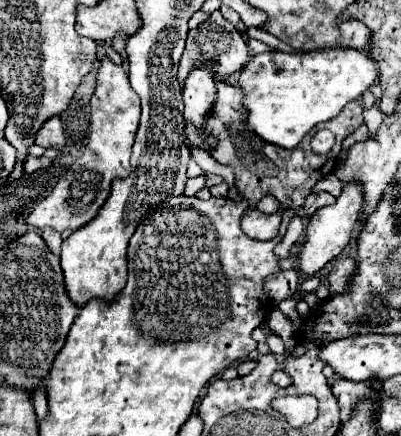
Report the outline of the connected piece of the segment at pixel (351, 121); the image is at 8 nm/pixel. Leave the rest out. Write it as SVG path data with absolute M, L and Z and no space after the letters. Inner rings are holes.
M216 81L216 87L218 87L218 95L216 95L216 105L214 105L214 111L208 119L208 133L218 137L218 145L214 151L210 151L210 147L206 147L202 143L202 133L198 133L196 129L192 129L192 125L186 125L186 137L192 141L192 145L198 145L202 149L206 149L218 163L222 165L230 165L234 167L234 177L236 177L236 187L240 191L240 195L244 199L248 199L249 207L246 211L246 215L241 218L241 228L248 237L254 237L254 239L262 239L262 241L268 241L268 239L274 239L278 235L278 227L280 227L280 219L282 219L282 211L284 207L274 213L274 215L266 215L266 213L260 213L256 209L256 203L266 197L266 195L272 195L280 201L280 205L286 205L286 207L302 207L304 199L312 193L312 187L322 179L326 177L328 173L332 173L336 169L336 157L342 149L342 141L352 135L362 123L364 123L364 117L362 117L362 105L352 101L348 103L342 111L340 111L340 117L334 117L332 121L320 125L322 129L330 129L336 137L336 143L332 147L330 153L326 155L318 155L312 151L310 147L310 139L312 139L312 133L308 139L304 139L296 149L288 151L288 149L280 149L278 145L270 145L266 141L262 141L260 137L256 137L250 129L248 129L248 123L246 123L246 109L242 107L242 91L238 87L228 87L226 83L220 83Z

